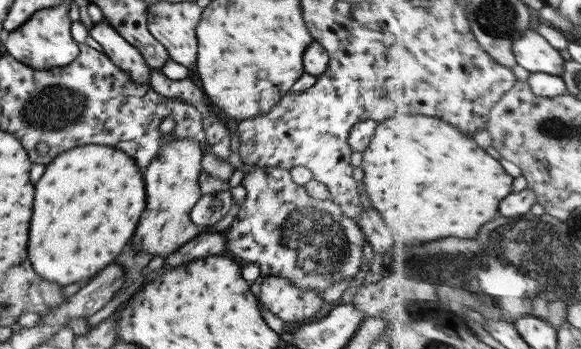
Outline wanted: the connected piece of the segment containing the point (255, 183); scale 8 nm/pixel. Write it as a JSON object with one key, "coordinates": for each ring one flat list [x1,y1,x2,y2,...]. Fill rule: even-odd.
{"coordinates":[[263,167,243,174,240,185,245,189,245,198,238,207,235,221,222,232,227,238,225,253,241,264,257,264,263,276,280,276,290,280,299,290,323,292,331,283,351,279,359,266,364,264,368,253,367,242,354,218,345,216,339,206,326,198,319,200,307,196,302,185,295,184,287,169]]}

